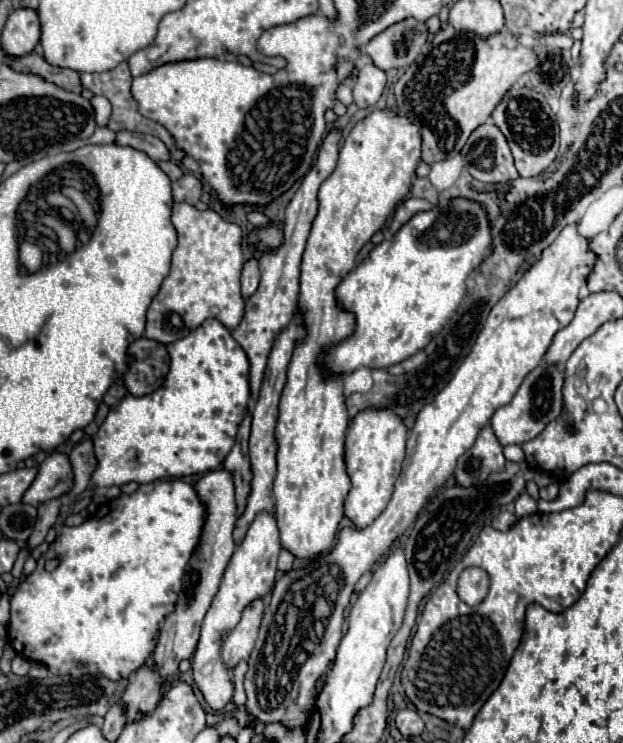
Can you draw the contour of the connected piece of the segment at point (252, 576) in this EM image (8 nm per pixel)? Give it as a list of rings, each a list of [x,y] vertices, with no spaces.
[[[261,512],[253,524],[249,526],[243,542],[235,548],[227,572],[223,574],[221,586],[203,618],[201,624],[201,638],[197,644],[197,650],[191,660],[191,670],[193,670],[193,682],[201,690],[205,702],[211,706],[213,712],[221,712],[229,700],[233,698],[233,676],[231,670],[223,664],[221,660],[221,644],[225,634],[229,634],[235,624],[241,620],[241,612],[247,604],[251,604],[255,598],[263,598],[271,592],[277,576],[277,556],[281,552],[281,540],[279,540],[279,530],[275,524],[275,516]]]

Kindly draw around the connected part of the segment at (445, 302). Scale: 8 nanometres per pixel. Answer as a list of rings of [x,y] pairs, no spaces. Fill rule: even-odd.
[[[451,198],[443,208],[433,208],[433,210],[427,210],[427,212],[417,212],[407,224],[403,224],[403,228],[401,228],[391,240],[383,240],[381,244],[377,244],[377,246],[369,252],[369,256],[367,256],[355,270],[351,270],[351,272],[341,280],[341,284],[337,286],[337,300],[339,300],[339,304],[341,304],[343,308],[347,308],[349,312],[353,312],[353,314],[357,316],[357,326],[355,326],[355,332],[353,332],[347,340],[343,340],[341,344],[333,346],[331,352],[327,352],[327,354],[321,358],[321,362],[323,362],[325,368],[327,368],[327,372],[331,372],[331,374],[351,374],[353,370],[357,370],[357,368],[361,368],[361,366],[367,366],[367,368],[389,368],[389,366],[399,364],[399,362],[403,362],[405,358],[413,356],[415,352],[423,350],[423,348],[431,342],[431,338],[443,328],[443,324],[455,314],[455,308],[461,304],[461,300],[463,300],[463,296],[465,296],[465,292],[467,292],[467,284],[465,284],[465,282],[467,282],[469,274],[471,274],[489,254],[491,254],[491,228],[489,228],[487,212],[485,212],[485,208],[483,208],[481,204],[475,204],[475,200]]]

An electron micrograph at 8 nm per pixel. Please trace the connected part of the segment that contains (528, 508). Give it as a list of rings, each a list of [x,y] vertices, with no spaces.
[[[523,492],[519,496],[519,500],[515,502],[515,516],[523,518],[523,516],[529,516],[529,514],[535,514],[535,512],[537,512],[537,502],[527,492]]]

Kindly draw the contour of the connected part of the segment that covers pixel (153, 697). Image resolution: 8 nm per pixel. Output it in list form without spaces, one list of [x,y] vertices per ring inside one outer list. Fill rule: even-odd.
[[[153,664],[139,668],[133,676],[129,676],[127,690],[121,698],[123,712],[127,716],[127,722],[141,720],[149,712],[153,712],[159,704],[159,688],[163,680],[155,672]]]

